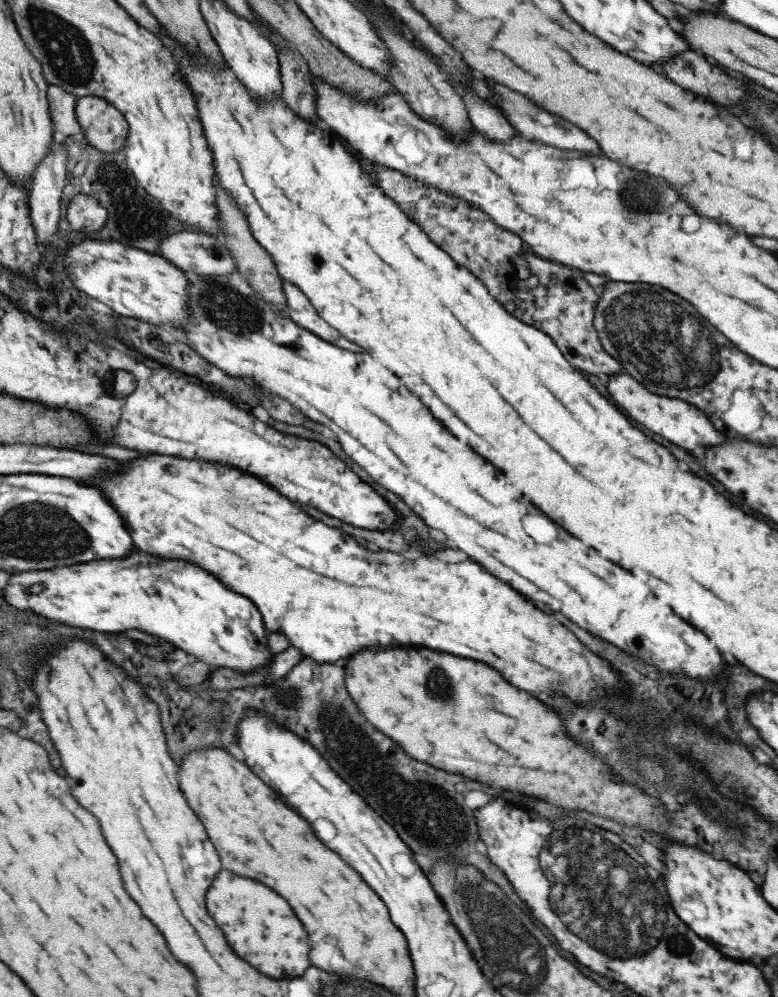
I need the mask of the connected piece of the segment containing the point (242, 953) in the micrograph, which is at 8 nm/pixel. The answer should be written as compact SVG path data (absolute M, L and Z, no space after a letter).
M221 870L205 894L205 908L209 918L213 918L217 928L227 938L229 948L241 960L249 962L257 972L275 980L283 980L301 976L309 966L309 944L303 926L293 916L287 902L267 886L251 878L239 878L227 870Z

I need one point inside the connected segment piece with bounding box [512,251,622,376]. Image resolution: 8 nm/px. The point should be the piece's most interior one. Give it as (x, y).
(562, 304)

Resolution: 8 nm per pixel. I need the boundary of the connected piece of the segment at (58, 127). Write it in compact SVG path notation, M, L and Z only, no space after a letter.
M48 84L46 88L48 115L53 122L55 134L61 138L81 131L80 124L74 115L74 104L77 97L65 92L61 87Z

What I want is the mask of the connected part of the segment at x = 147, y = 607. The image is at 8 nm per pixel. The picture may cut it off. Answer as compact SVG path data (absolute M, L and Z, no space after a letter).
M131 552L123 560L93 560L75 566L63 566L49 570L28 570L11 573L2 588L3 600L17 610L33 610L43 618L57 620L67 626L97 630L97 632L123 632L139 630L171 643L199 662L237 672L267 666L272 654L266 647L267 634L261 615L255 606L240 594L223 586L210 572L197 568L196 564L181 560L165 560L153 554Z

